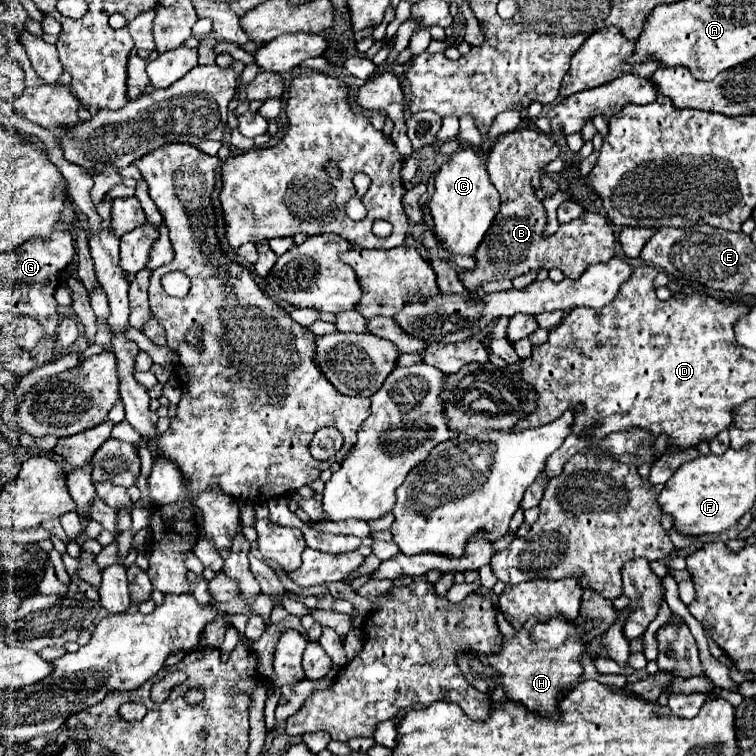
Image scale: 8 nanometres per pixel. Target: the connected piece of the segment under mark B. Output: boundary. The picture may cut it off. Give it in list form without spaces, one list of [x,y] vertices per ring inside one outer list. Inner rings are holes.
[[[530,127],[510,131],[494,141],[488,153],[488,173],[498,193],[504,193],[504,205],[492,221],[488,235],[484,235],[480,247],[476,249],[476,267],[458,273],[468,291],[476,293],[476,289],[486,281],[516,279],[538,269],[560,269],[568,279],[578,279],[588,265],[606,263],[610,257],[614,257],[616,233],[612,229],[612,223],[606,221],[606,217],[600,213],[584,211],[578,219],[562,223],[554,235],[544,235],[546,211],[544,203],[536,197],[532,177],[550,161],[554,161],[558,153],[558,143],[554,143],[542,131]]]

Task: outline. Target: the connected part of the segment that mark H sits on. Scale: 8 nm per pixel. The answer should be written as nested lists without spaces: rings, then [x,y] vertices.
[[[528,619],[524,623],[524,627],[520,631],[516,631],[516,635],[512,639],[506,639],[504,637],[504,645],[502,645],[502,651],[498,655],[478,655],[480,661],[484,665],[490,665],[498,671],[498,679],[496,683],[502,683],[504,685],[504,691],[506,691],[506,697],[512,699],[512,701],[518,701],[522,703],[526,709],[532,709],[532,711],[538,711],[540,715],[544,717],[550,717],[550,719],[556,719],[556,715],[560,713],[558,705],[560,705],[560,699],[564,695],[570,693],[572,689],[572,683],[578,681],[584,673],[584,667],[582,667],[582,655],[588,653],[588,643],[584,643],[582,639],[584,635],[582,633],[576,633],[576,627],[572,623],[566,623],[564,619],[550,619],[548,623],[540,623],[538,619]]]

